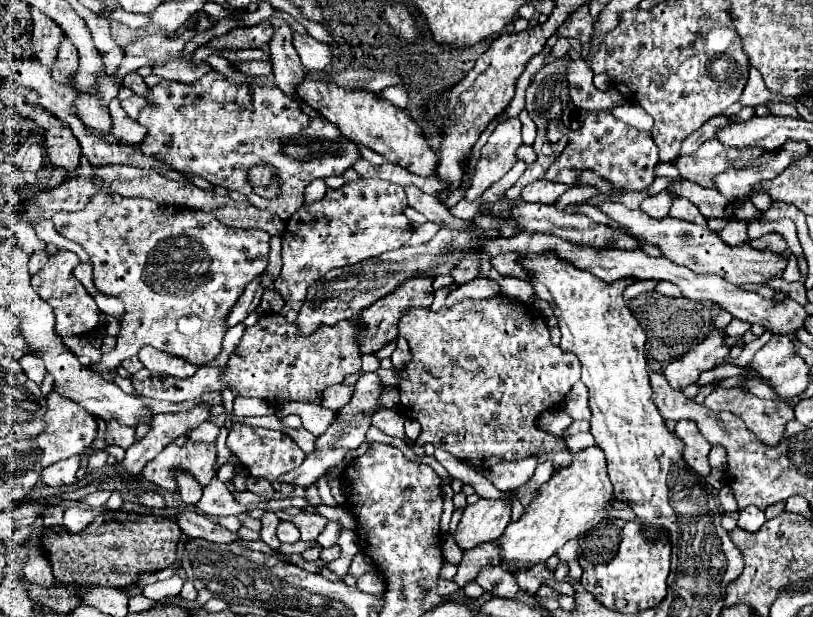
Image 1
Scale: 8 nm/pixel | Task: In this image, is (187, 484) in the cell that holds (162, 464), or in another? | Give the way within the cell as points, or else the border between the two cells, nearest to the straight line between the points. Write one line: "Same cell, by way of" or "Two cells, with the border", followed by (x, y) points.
Two cells, with the border (176, 491), (177, 487), (175, 487), (172, 475), (175, 469), (186, 469), (203, 487)

